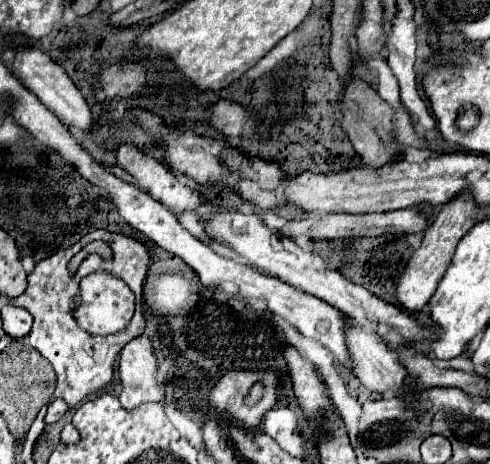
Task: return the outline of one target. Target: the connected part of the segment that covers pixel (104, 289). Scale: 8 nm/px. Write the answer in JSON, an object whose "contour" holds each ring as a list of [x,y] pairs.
{"contour":[[[94,271],[80,283],[80,299],[76,307],[78,325],[92,335],[110,335],[118,333],[128,325],[134,313],[134,293],[132,289],[118,277],[106,271]]]}

